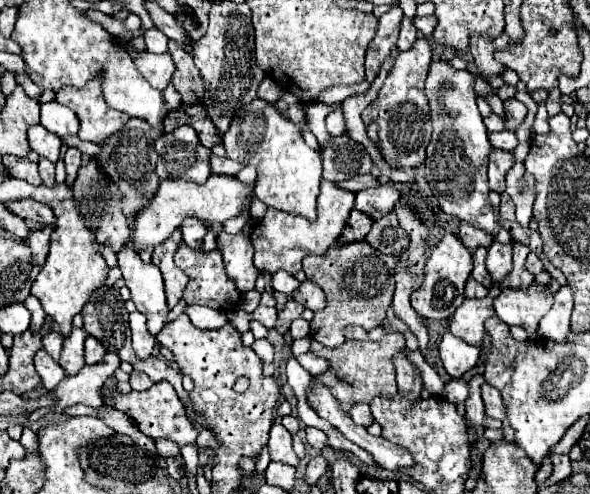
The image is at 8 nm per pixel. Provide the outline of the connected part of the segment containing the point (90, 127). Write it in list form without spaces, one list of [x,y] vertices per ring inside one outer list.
[[[90,79],[82,89],[66,87],[56,93],[56,101],[74,109],[80,119],[78,137],[92,143],[104,143],[110,135],[120,131],[128,117],[106,105],[102,97],[102,79]]]

